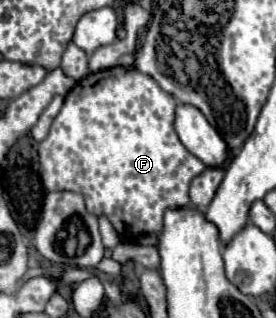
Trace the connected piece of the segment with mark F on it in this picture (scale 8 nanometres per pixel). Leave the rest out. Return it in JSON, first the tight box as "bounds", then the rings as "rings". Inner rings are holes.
{"bounds":[39,65,205,239],"rings":[[[117,65],[89,73],[65,95],[65,103],[53,119],[47,139],[39,143],[41,179],[45,189],[81,193],[85,197],[87,211],[97,217],[105,215],[121,239],[137,239],[147,233],[161,235],[163,213],[173,207],[189,205],[189,183],[205,169],[205,165],[183,147],[175,133],[175,107],[177,101],[173,95],[163,91],[153,77],[137,71],[135,67]]]}

